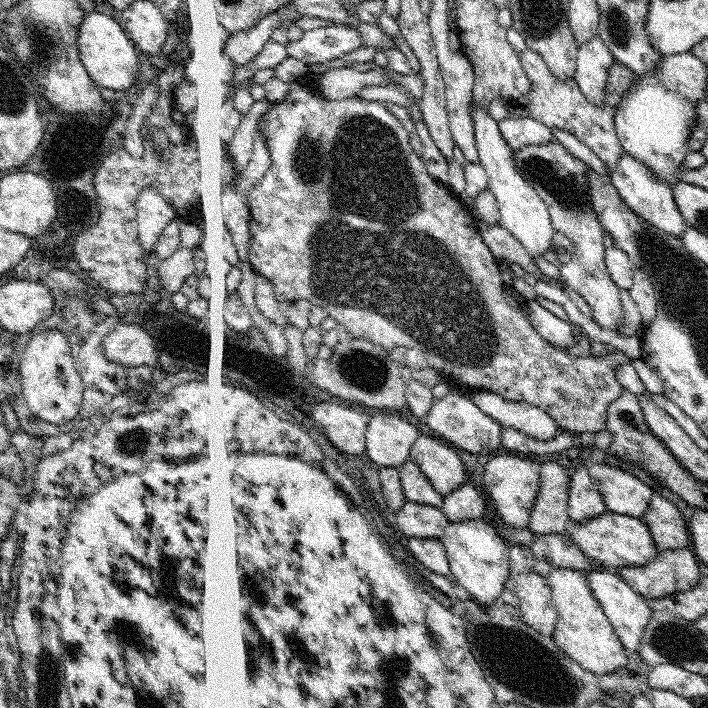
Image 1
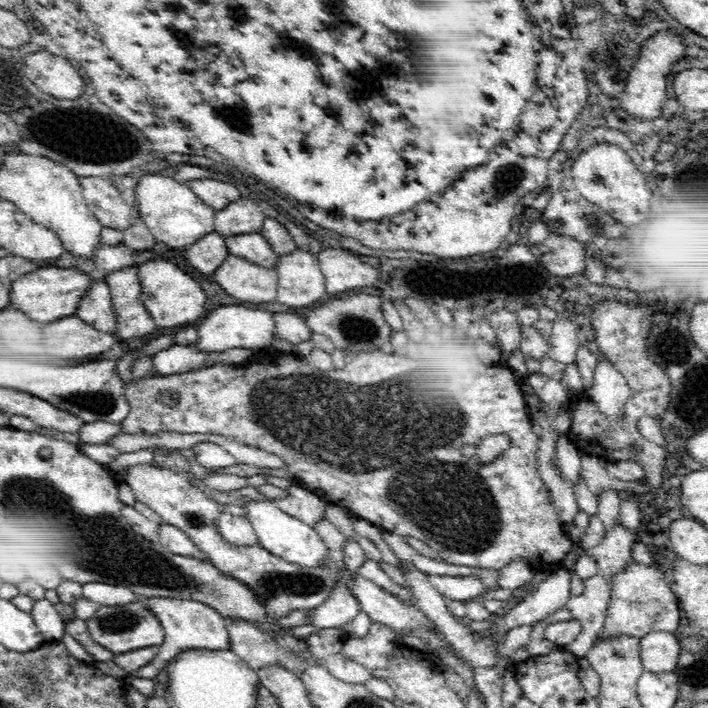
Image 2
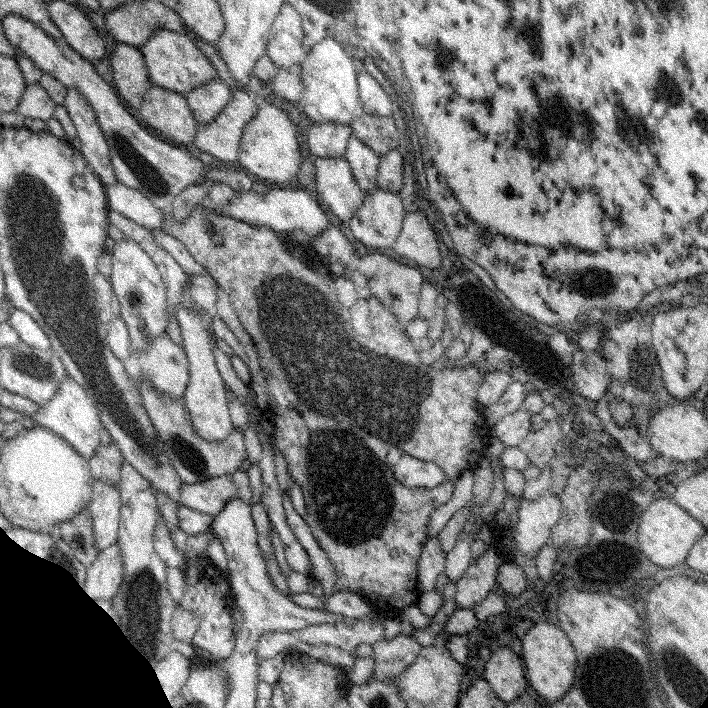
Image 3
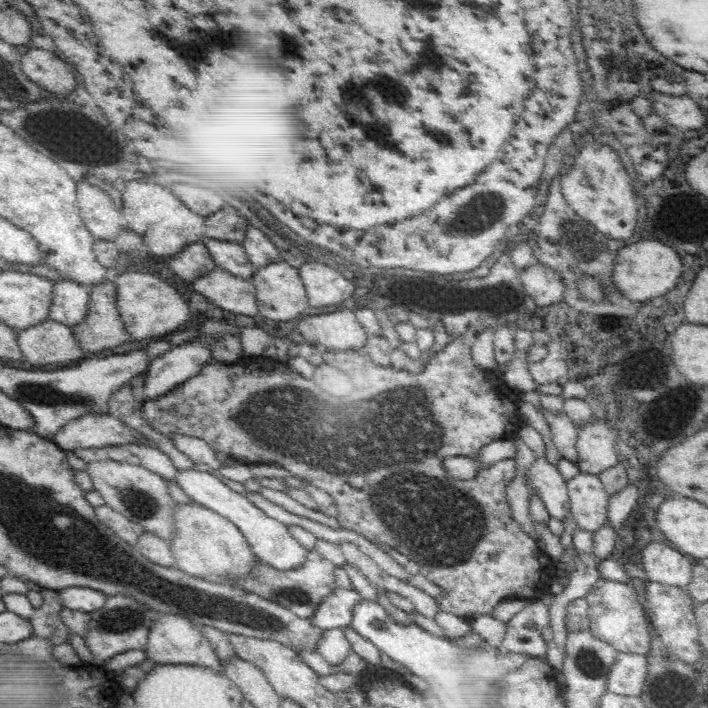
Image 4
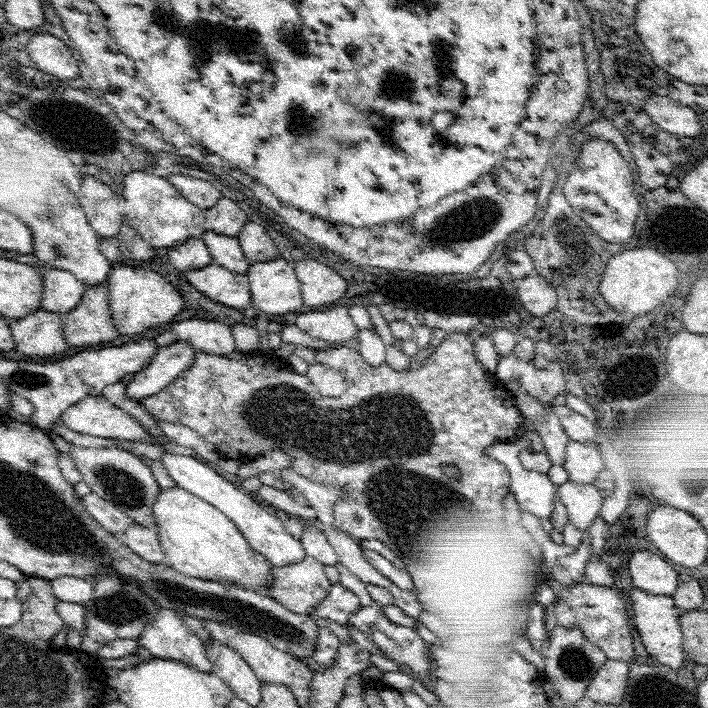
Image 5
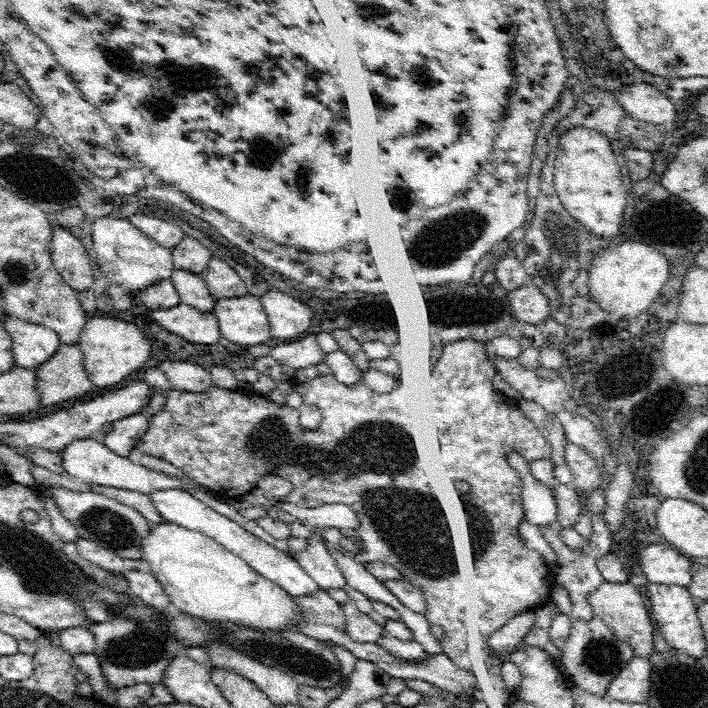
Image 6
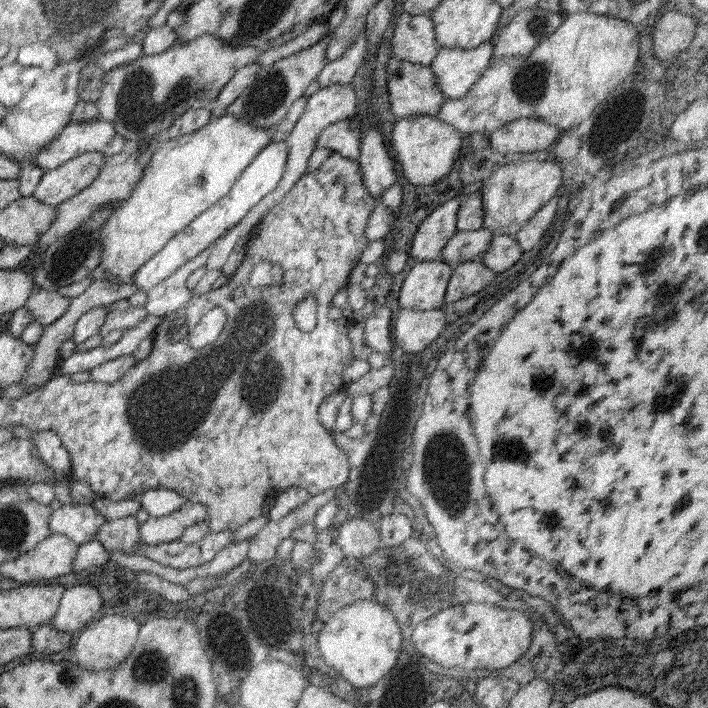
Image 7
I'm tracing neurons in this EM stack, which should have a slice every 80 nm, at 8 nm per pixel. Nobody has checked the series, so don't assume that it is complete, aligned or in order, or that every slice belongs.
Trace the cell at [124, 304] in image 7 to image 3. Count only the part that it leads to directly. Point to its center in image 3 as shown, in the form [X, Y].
[209, 497]

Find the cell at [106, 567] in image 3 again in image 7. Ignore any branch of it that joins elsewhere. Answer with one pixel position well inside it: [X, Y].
[21, 223]

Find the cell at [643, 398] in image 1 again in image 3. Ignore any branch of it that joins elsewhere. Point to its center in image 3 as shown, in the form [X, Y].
[96, 152]

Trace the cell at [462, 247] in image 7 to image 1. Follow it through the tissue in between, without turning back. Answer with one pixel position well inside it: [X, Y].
[415, 487]

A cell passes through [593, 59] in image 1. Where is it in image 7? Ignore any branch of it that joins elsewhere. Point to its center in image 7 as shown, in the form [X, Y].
[55, 187]

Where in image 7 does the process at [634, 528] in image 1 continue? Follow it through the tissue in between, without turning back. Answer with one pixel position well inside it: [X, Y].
[467, 19]

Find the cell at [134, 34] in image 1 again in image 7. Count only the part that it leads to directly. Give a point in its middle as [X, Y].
[79, 606]

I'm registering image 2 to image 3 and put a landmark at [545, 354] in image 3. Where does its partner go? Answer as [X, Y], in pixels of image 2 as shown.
[509, 273]

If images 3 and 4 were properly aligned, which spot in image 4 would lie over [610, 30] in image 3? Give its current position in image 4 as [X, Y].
[344, 0]

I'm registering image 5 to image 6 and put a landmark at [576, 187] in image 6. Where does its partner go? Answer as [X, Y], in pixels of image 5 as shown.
[588, 188]

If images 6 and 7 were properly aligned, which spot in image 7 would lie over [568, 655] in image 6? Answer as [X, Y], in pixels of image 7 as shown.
[15, 494]

